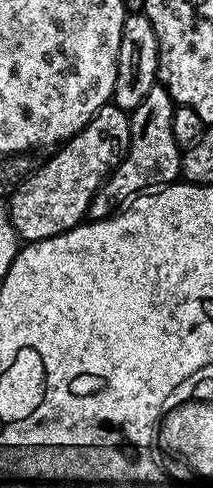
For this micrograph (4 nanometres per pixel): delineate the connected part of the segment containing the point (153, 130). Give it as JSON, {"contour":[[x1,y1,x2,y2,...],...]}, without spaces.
{"contour":[[157,84,146,96,146,100,142,100,142,104,138,104,138,108,131,111,133,139,131,146,128,148,128,156,108,175,108,181,98,188,98,192,90,200,87,217,91,221,106,220,121,208,127,206,129,201,135,198,137,194,148,192,153,188,159,188,161,186,170,186,181,177,180,159,182,157,182,151,180,145,174,140,174,132,172,131,173,109,174,101,171,95,168,94,162,85]]}

